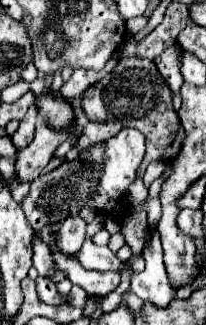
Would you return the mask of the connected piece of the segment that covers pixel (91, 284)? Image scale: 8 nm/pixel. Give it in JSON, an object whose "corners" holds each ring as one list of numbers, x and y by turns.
{"corners":[[51,229,51,247,53,247,53,259,59,271,67,271,73,285,81,285,87,293,95,295,109,295,119,287,119,273,117,271,87,271,83,269,73,257,59,253,55,247,55,229]]}

